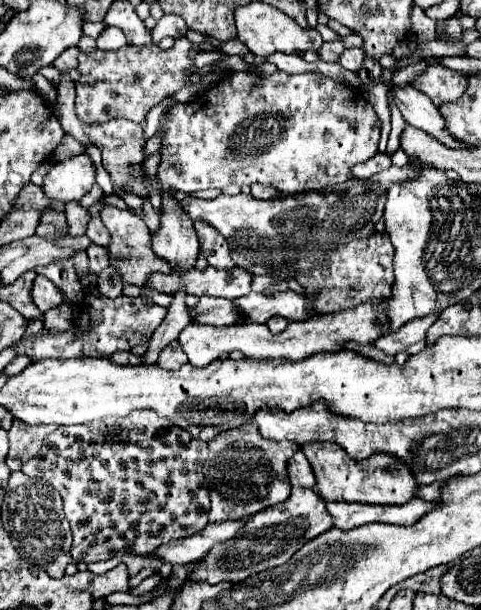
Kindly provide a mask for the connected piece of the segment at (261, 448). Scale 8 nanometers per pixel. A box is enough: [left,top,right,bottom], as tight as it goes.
[204,423,300,523]

